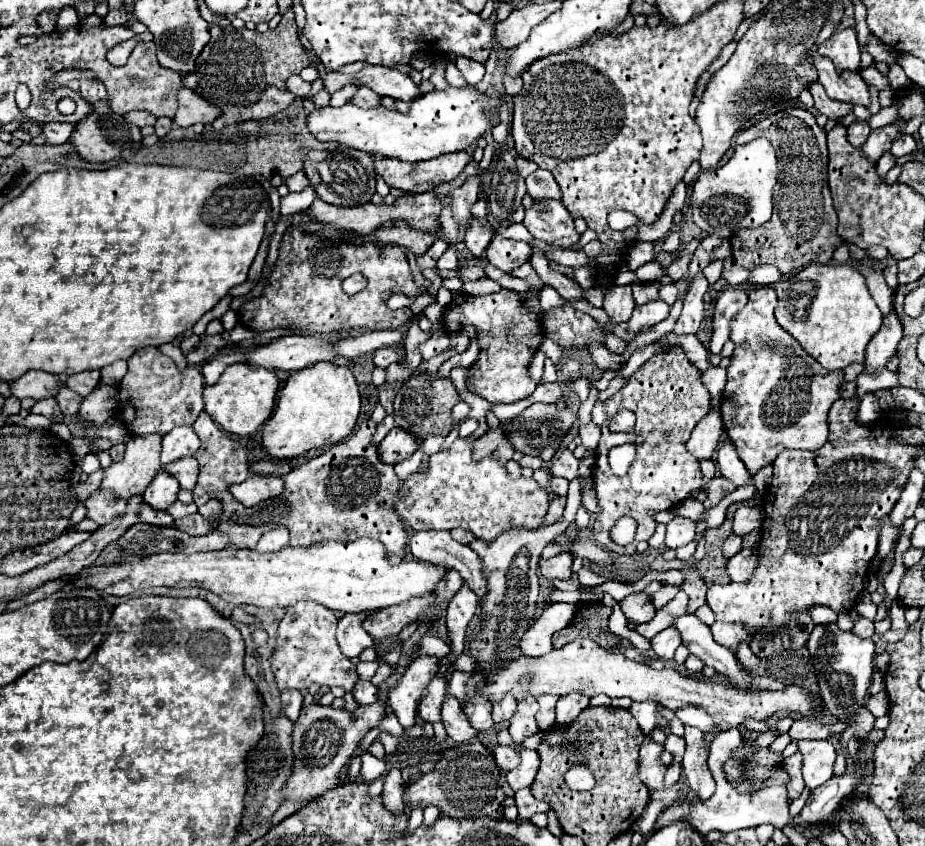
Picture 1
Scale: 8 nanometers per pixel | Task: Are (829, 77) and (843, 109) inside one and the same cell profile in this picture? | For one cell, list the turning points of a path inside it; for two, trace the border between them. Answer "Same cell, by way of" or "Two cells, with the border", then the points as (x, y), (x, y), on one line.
Two cells, with the border (816, 81), (822, 83), (824, 89), (826, 90), (826, 93), (832, 99), (837, 99), (839, 102), (846, 102), (852, 104), (853, 106)

